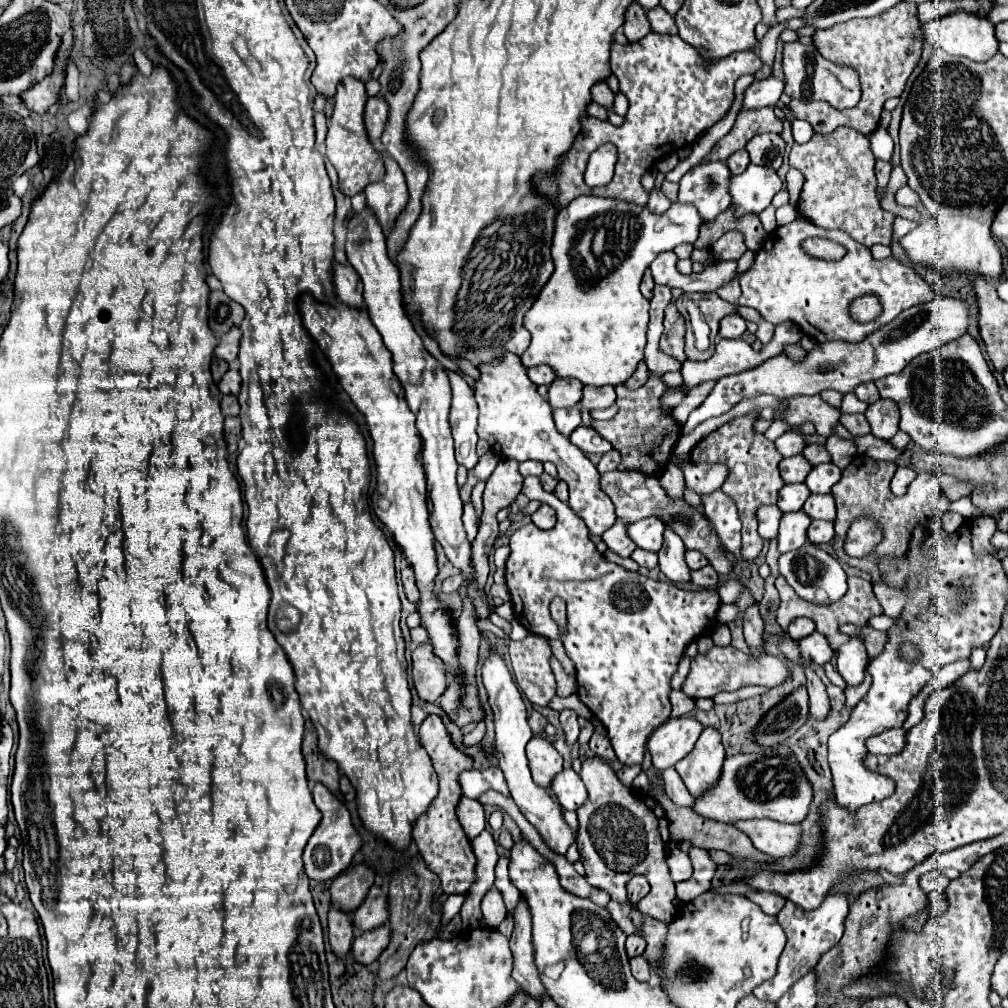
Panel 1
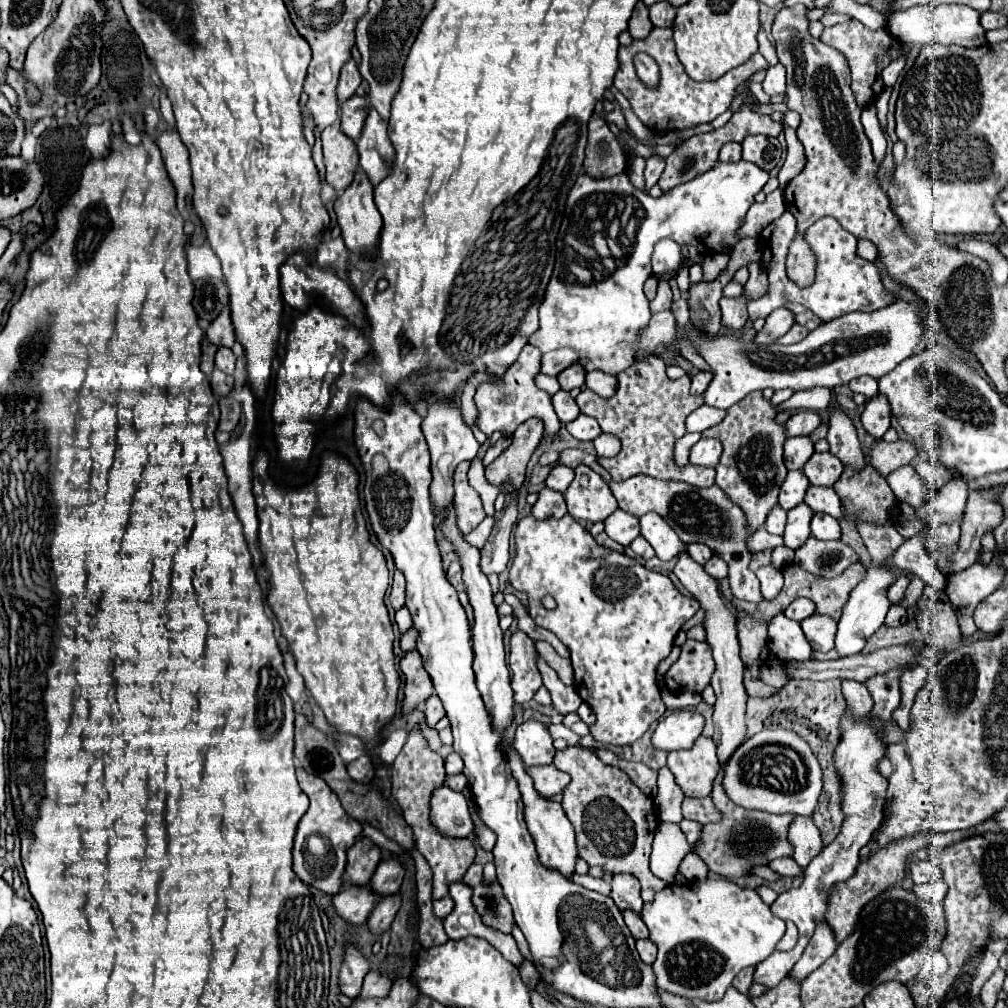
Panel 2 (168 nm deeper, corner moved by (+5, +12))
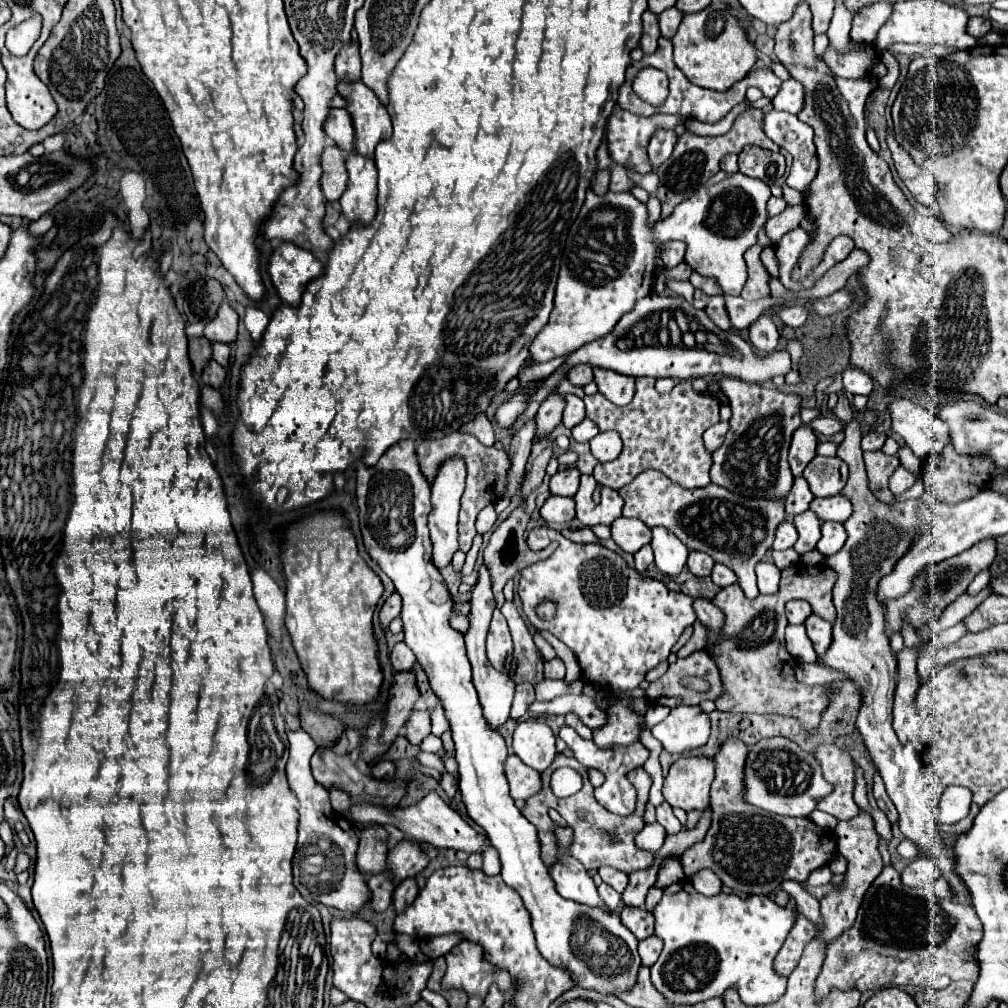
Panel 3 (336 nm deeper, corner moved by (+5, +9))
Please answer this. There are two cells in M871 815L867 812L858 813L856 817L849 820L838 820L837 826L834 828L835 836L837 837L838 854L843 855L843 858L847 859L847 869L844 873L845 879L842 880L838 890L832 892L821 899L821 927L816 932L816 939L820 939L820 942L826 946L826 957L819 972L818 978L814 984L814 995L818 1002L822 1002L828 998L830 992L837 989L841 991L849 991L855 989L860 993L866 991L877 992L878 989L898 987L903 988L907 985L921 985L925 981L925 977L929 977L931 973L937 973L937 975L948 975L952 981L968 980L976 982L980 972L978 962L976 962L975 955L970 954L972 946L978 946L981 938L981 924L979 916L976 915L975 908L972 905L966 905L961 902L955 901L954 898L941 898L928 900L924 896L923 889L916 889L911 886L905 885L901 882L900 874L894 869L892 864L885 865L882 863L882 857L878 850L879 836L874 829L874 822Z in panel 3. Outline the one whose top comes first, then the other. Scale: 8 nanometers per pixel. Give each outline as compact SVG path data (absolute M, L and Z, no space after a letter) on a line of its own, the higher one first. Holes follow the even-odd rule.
M860 811L856 817L849 820L838 820L837 826L834 828L838 854L847 859L847 869L844 873L845 879L842 880L838 890L823 897L820 901L821 927L816 932L816 939L820 939L824 946L828 946L832 940L838 939L842 932L852 927L865 893L883 869L884 863L882 863L878 850L879 836L874 829L873 820L867 812Z
M885 865L865 893L855 923L826 946L826 957L814 984L815 998L822 1002L835 989L844 992L855 989L865 993L889 987L917 986L923 984L931 973L948 975L952 981L976 982L980 967L970 950L972 946L978 946L980 938L980 919L972 905L955 901L952 897L928 900L923 889L905 885L894 866Z

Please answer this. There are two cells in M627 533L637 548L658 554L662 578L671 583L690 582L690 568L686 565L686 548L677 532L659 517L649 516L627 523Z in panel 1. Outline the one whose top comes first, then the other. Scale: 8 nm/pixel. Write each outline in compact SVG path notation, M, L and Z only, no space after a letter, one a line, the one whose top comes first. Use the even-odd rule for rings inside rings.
M649 516L627 523L627 533L637 548L658 553L663 543L664 523L659 517Z
M666 521L663 523L663 543L657 553L662 578L671 583L688 583L691 570L685 561L686 548L678 533L674 532L674 529Z

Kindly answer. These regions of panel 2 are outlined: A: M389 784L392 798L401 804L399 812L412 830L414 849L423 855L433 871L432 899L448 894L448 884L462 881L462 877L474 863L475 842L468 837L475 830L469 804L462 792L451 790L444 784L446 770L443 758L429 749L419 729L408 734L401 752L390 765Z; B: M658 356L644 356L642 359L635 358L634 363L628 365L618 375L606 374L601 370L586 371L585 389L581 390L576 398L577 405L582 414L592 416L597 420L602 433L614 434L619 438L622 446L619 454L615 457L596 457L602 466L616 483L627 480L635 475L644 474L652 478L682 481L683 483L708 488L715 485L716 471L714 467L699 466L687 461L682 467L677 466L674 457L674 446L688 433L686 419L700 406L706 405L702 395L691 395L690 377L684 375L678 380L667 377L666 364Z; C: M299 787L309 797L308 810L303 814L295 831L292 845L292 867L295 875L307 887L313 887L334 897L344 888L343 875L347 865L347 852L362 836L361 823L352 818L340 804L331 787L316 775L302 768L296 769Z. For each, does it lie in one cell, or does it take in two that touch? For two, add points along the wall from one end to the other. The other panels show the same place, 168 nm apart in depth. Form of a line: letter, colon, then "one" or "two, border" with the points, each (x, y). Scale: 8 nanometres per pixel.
A: two, border (442, 785), (437, 787), (430, 796), (428, 818), (443, 835), (467, 837)
B: two, border (616, 375), (616, 390), (611, 397), (602, 397), (594, 391), (585, 388)
C: one

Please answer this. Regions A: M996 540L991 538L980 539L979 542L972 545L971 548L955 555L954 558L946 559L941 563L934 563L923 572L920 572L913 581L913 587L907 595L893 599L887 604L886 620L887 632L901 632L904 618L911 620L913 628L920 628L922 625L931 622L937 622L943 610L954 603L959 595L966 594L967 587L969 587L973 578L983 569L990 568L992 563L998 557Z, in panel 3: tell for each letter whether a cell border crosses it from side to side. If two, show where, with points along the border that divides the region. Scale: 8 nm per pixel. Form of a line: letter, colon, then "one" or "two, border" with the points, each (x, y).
A: one

